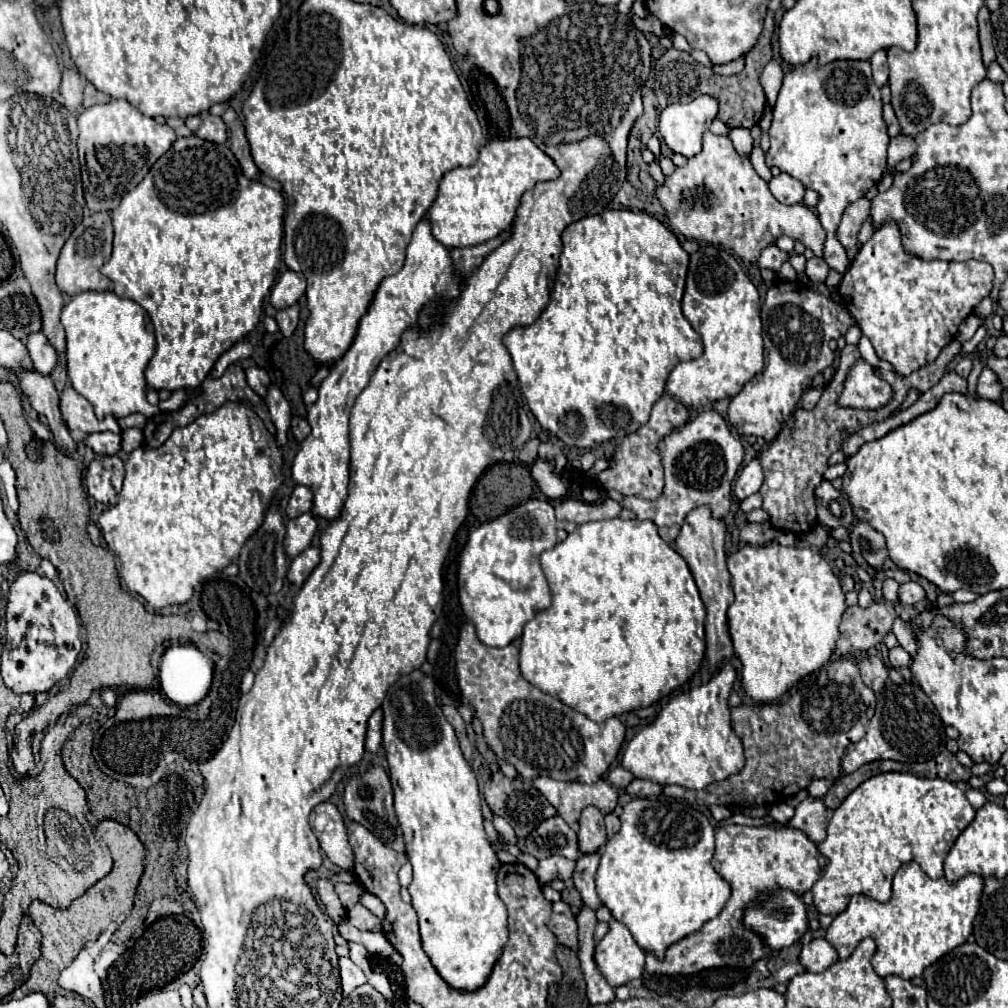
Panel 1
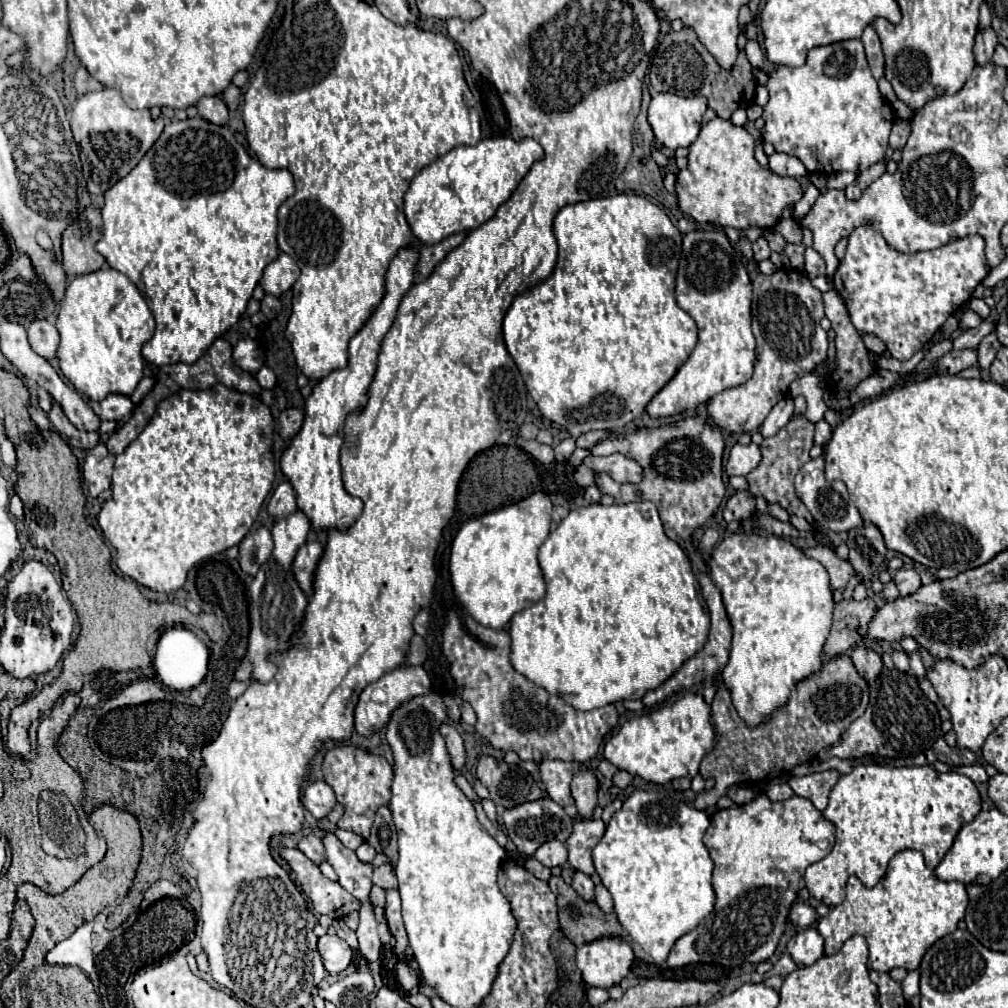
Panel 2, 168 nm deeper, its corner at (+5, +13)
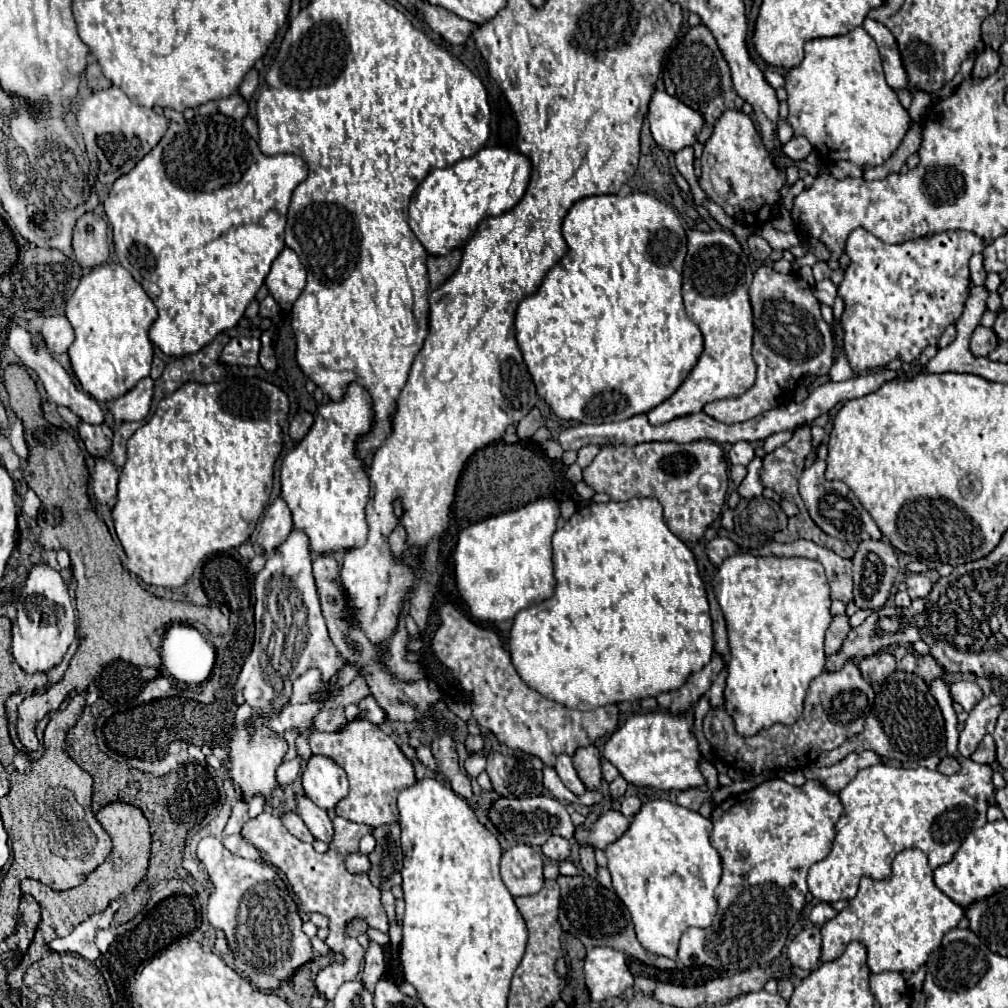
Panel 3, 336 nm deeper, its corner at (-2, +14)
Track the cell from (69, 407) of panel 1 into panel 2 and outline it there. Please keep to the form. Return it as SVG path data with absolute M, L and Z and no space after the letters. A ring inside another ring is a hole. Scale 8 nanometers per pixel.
M108 395L102 403L88 401L88 405L102 421L128 421L134 409L130 397L126 395Z

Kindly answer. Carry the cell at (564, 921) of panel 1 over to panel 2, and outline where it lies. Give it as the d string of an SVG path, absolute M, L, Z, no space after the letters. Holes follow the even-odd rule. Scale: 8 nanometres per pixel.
M550 877L548 885L558 897L560 929L576 947L598 937L622 935L622 927L616 915L602 913L596 907L596 903L582 903L576 891L570 885L566 885L562 877Z

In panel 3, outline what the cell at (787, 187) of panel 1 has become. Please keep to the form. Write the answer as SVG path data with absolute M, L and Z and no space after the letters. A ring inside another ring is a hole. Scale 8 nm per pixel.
M793 136L785 146L783 152L793 158L793 160L805 160L807 154L813 150L813 146L809 144L809 140L805 140L805 136Z

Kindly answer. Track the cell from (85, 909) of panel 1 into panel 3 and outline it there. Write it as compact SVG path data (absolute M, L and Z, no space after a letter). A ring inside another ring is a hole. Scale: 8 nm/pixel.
M113 802L113 804L103 806L95 814L95 818L99 820L103 830L113 840L113 850L105 858L105 864L101 864L101 868L97 868L97 872L91 872L83 884L79 884L77 888L65 890L65 892L51 890L49 886L45 886L45 884L41 884L39 880L33 880L33 878L25 878L21 882L21 890L31 894L41 906L41 922L37 926L35 938L29 946L29 954L31 954L33 962L41 960L47 954L47 950L49 950L47 944L53 938L67 936L77 924L87 920L91 914L103 912L109 906L111 900L117 900L117 898L129 894L143 880L143 876L147 872L149 850L151 850L151 834L149 834L149 822L143 816L143 812L137 806L123 804L123 802Z

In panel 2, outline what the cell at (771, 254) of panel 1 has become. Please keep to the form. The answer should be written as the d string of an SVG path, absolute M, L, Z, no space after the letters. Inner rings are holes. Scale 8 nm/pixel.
M760 237L760 239L752 245L752 249L754 249L754 259L756 259L756 261L770 259L770 255L772 255L772 249L770 249L770 245L768 245L768 241L766 241L764 237Z

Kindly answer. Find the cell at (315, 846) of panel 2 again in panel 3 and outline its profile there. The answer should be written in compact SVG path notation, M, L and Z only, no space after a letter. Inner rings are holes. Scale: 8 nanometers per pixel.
M283 812L283 814L281 814L281 822L283 822L283 826L285 826L293 836L297 836L299 840L303 840L303 842L313 842L313 840L315 840L313 834L307 830L307 826L303 824L303 820L301 820L295 812Z

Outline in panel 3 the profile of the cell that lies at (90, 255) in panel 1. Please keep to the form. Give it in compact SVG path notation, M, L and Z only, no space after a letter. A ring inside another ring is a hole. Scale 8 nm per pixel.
M95 212L81 216L73 230L73 254L83 268L93 268L109 260L109 228Z

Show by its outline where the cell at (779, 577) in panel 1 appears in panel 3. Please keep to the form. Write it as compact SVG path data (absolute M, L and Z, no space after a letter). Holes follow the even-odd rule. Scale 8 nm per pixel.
M735 554L717 568L713 576L713 590L727 624L731 662L727 666L729 676L723 696L725 710L733 716L737 734L755 736L759 730L777 722L793 724L801 716L809 682L825 670L823 636L831 624L831 598L821 564L807 558Z

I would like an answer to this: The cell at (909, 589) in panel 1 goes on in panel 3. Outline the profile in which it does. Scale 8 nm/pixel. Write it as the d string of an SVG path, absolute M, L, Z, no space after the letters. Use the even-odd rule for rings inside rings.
M911 574L905 584L911 598L925 598L931 592L931 580L925 574Z

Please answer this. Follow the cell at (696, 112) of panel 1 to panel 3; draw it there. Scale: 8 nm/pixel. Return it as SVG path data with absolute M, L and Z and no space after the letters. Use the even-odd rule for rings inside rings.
M655 92L651 96L647 120L653 140L671 152L693 146L703 128L701 114L685 106L681 100L669 96L667 92Z

